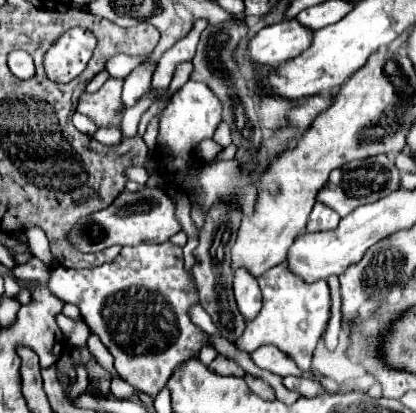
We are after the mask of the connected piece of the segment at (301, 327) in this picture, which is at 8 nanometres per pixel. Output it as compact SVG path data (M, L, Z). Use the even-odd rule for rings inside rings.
M284 262L264 272L258 282L262 286L262 310L254 320L246 322L246 328L242 336L234 340L234 346L250 354L264 344L272 344L288 358L292 358L300 370L306 372L310 368L312 350L316 348L316 342L330 318L328 284L324 280L306 284L296 278Z

